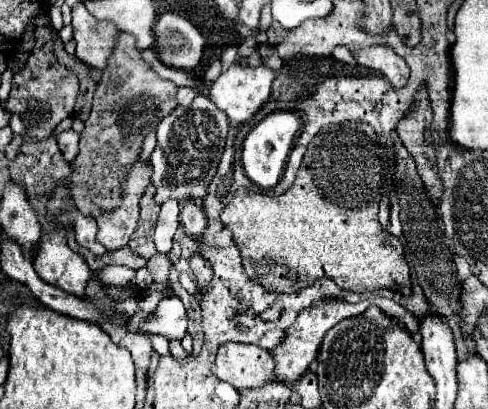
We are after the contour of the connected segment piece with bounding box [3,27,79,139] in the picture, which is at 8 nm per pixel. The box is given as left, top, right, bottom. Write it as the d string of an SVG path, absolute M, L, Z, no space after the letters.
M37 27L35 29L35 47L25 63L25 67L13 77L11 95L7 99L5 109L11 113L21 115L29 129L31 139L43 139L53 133L53 129L73 113L75 101L79 93L79 81L73 71L63 67L55 57L55 43L53 43L53 29L51 27Z

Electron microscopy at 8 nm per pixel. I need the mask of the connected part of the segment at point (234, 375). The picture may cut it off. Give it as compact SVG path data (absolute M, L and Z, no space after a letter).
M245 343L219 347L213 373L235 389L255 389L275 381L275 363L267 349Z

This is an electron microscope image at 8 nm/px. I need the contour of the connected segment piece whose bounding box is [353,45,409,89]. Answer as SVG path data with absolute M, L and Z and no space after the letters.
M375 45L375 47L367 47L363 51L357 51L353 55L359 61L359 65L375 69L381 75L385 75L393 83L395 89L401 89L407 85L409 67L401 57L397 57L397 53L391 47Z

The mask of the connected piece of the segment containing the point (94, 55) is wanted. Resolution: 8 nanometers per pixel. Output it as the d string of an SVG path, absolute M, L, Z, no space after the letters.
M83 3L73 7L73 39L77 43L75 57L89 67L95 69L105 69L107 59L111 57L115 45L117 45L117 35L121 33L115 23L103 21L103 29L97 27L97 19L85 9Z

